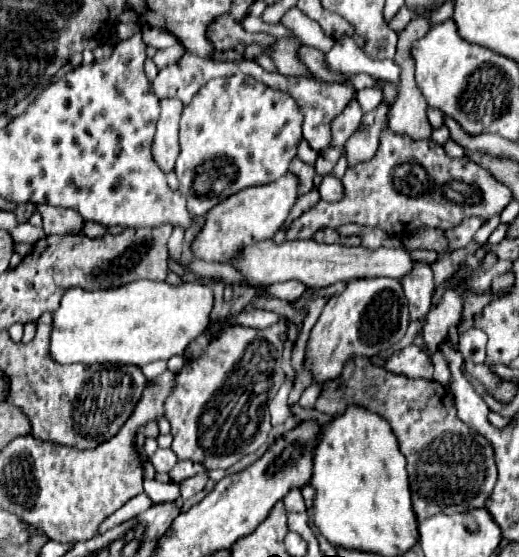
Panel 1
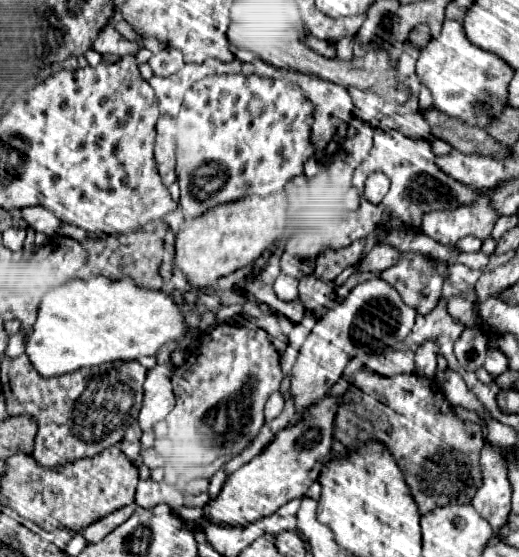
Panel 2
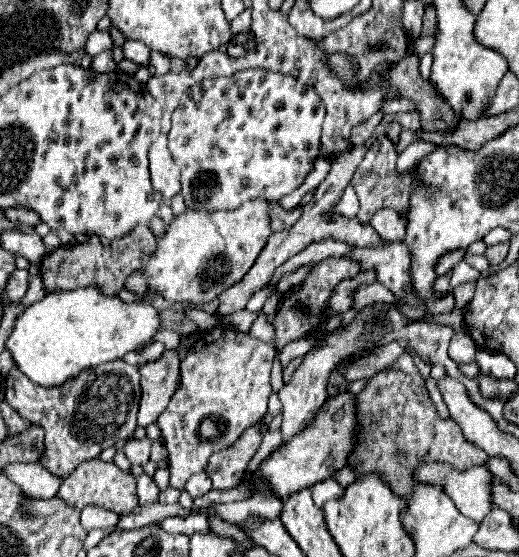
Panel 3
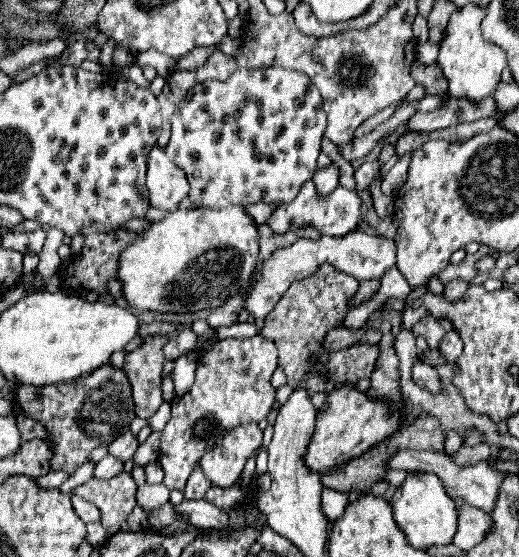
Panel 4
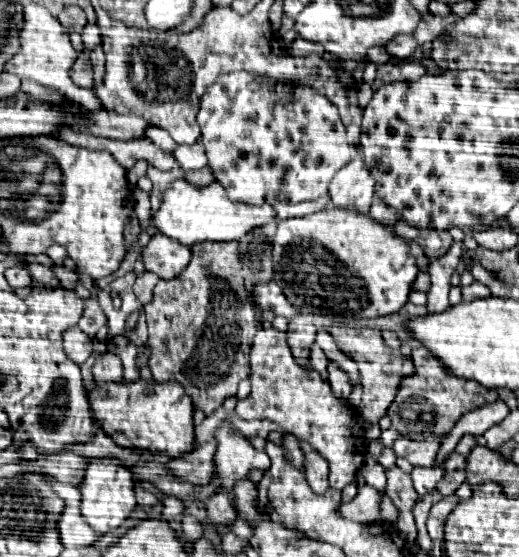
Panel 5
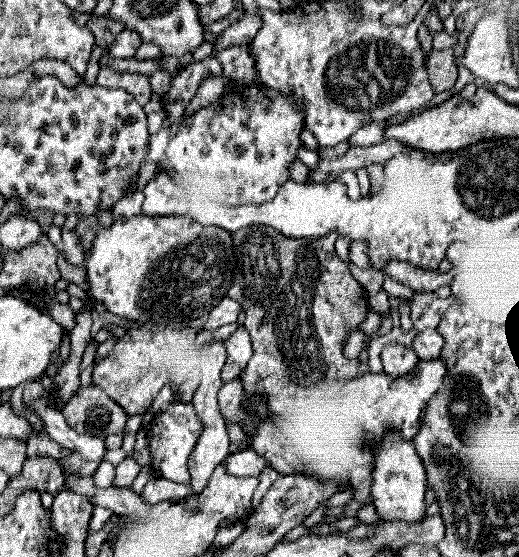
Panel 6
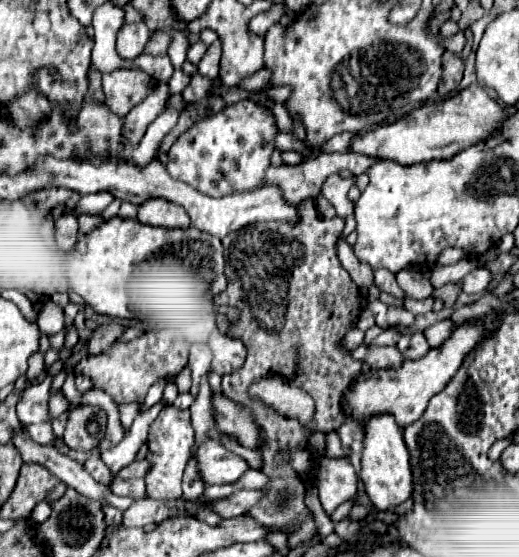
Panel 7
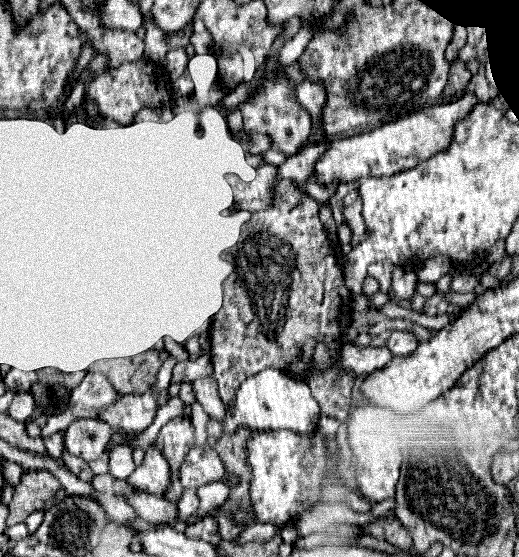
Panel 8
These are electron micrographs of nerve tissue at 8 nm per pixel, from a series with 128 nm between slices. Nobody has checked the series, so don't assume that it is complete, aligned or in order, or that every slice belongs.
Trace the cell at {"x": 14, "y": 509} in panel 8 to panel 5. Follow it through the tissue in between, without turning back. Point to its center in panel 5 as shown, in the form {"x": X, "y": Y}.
{"x": 483, "y": 465}

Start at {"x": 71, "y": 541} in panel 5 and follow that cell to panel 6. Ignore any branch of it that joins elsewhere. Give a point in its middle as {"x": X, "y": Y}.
{"x": 317, "y": 556}

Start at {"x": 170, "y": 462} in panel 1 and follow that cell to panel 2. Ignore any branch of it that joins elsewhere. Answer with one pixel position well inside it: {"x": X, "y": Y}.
{"x": 150, "y": 456}

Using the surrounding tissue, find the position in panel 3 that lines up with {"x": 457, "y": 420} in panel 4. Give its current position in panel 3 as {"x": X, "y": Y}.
{"x": 457, "y": 420}

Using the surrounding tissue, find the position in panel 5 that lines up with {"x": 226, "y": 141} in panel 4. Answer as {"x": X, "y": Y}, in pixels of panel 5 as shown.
{"x": 292, "y": 141}

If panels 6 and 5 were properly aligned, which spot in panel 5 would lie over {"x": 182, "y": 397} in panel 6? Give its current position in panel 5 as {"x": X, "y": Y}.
{"x": 336, "y": 397}

